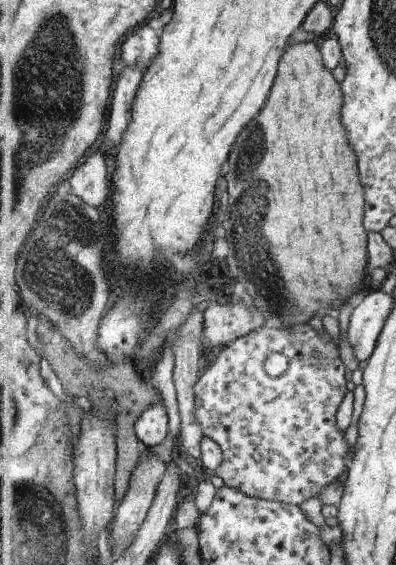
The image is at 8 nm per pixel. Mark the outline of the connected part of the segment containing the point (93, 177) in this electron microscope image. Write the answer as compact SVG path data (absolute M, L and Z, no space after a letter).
M97 150L69 176L72 192L96 209L110 196L107 159L106 154Z

